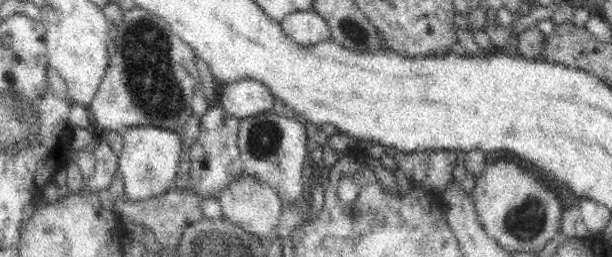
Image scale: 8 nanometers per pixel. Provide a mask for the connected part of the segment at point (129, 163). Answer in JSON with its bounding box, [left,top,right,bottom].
[118,126,182,201]

